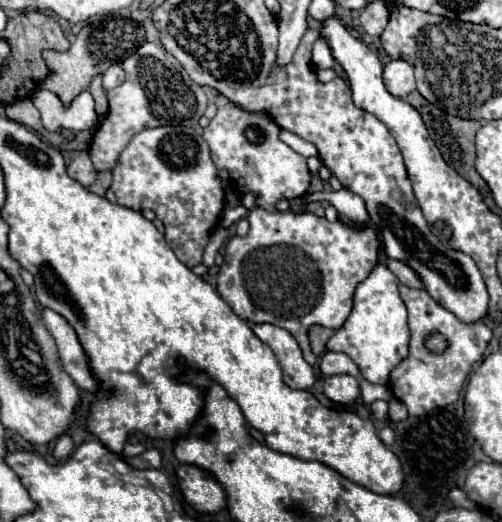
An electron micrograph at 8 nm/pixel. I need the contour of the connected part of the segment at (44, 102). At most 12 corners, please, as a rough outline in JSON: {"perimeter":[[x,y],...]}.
{"perimeter":[[37,88],[33,104],[49,132],[79,132],[97,122],[93,96],[81,92],[69,106]]}

